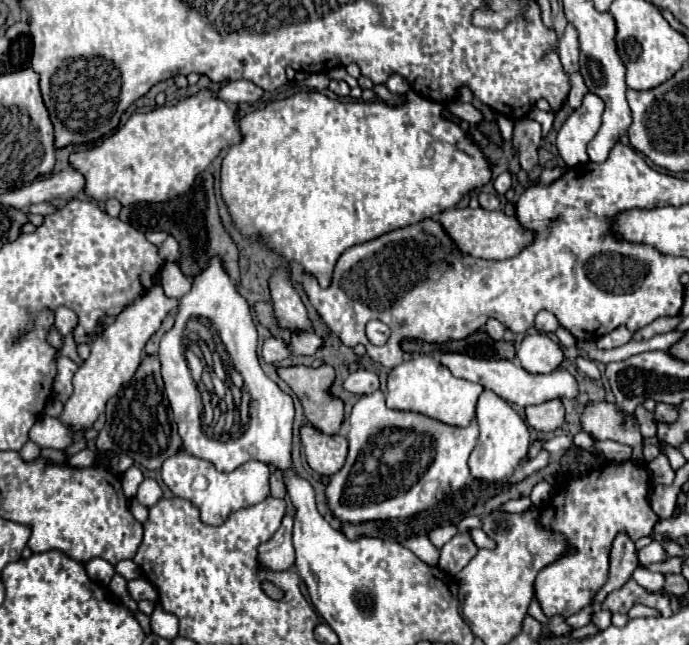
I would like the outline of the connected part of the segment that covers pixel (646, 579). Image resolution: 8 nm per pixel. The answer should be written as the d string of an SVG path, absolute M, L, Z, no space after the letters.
M638 567L632 577L638 581L638 585L642 585L648 591L660 591L666 583L666 577L662 573L652 573L652 571L642 569L642 567Z

